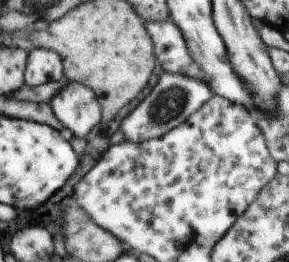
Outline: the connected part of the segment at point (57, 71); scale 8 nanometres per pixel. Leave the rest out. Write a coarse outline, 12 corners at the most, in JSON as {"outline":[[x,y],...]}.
{"outline":[[46,48],[29,53],[28,86],[65,78],[62,56]]}

